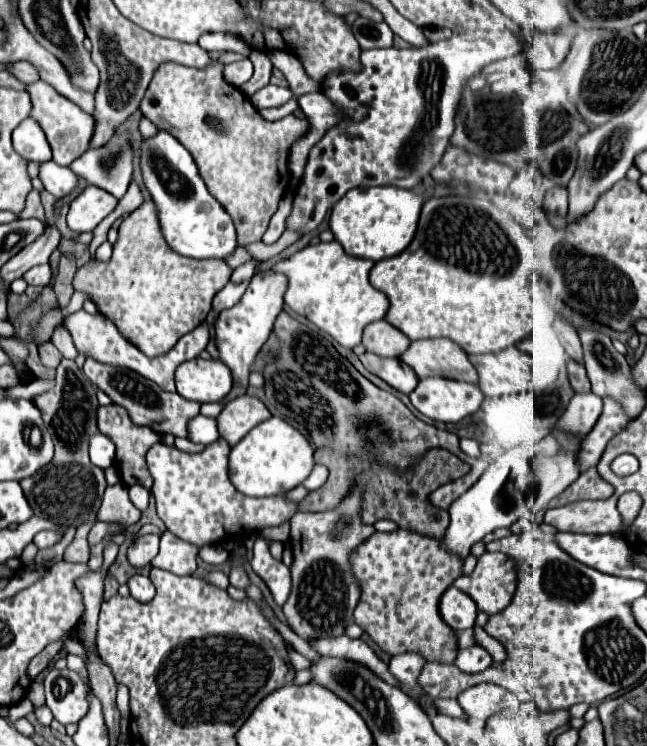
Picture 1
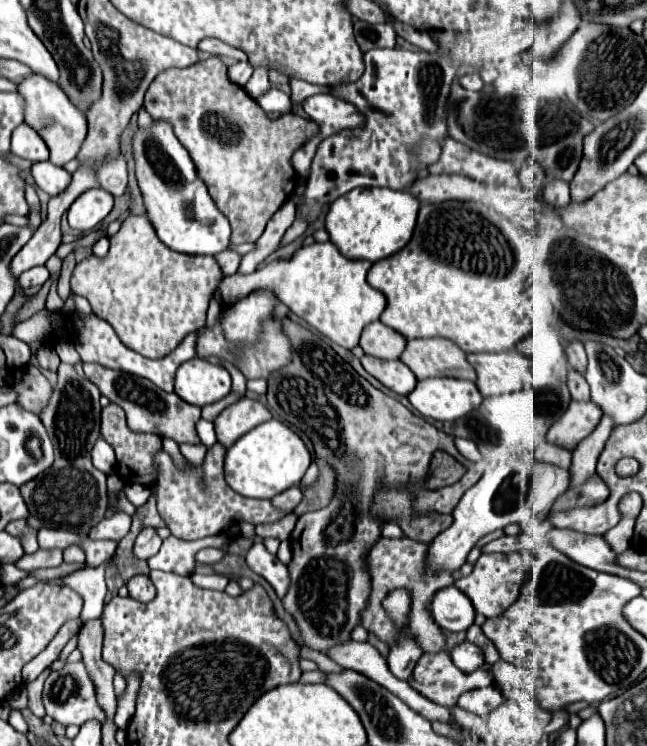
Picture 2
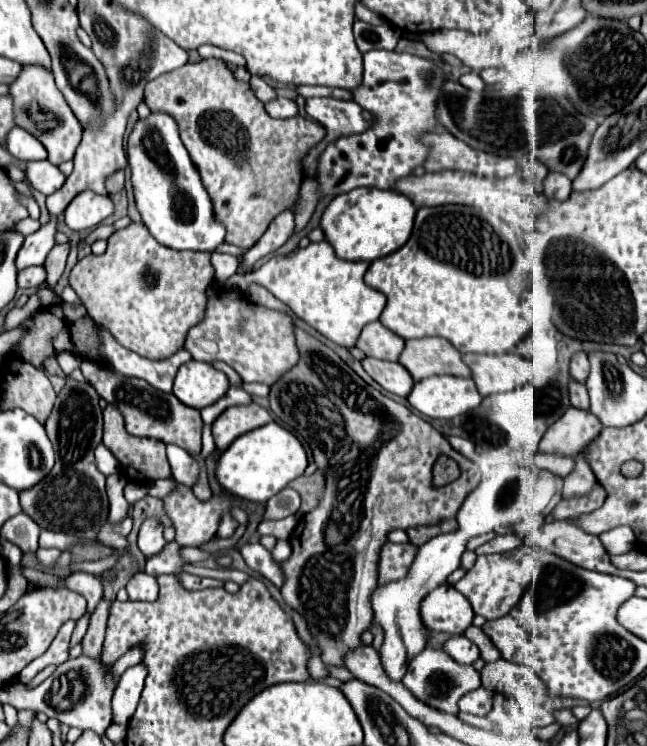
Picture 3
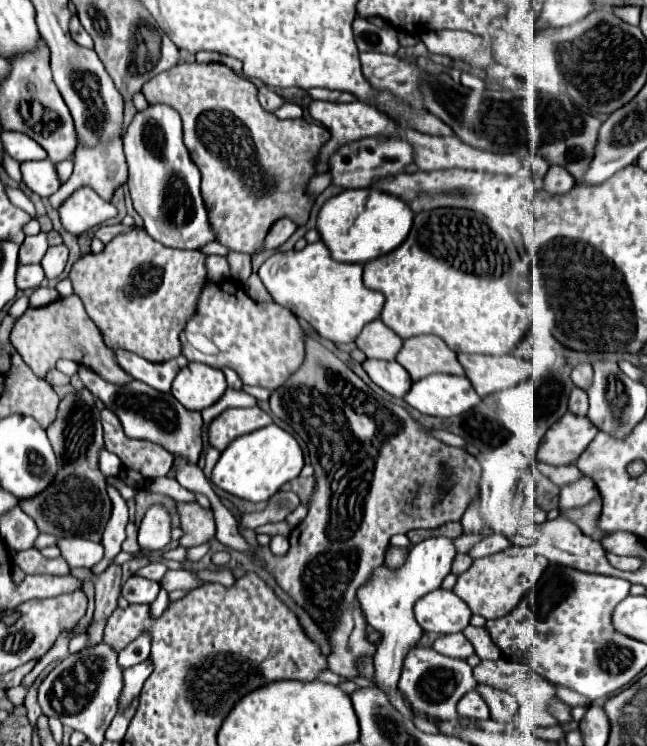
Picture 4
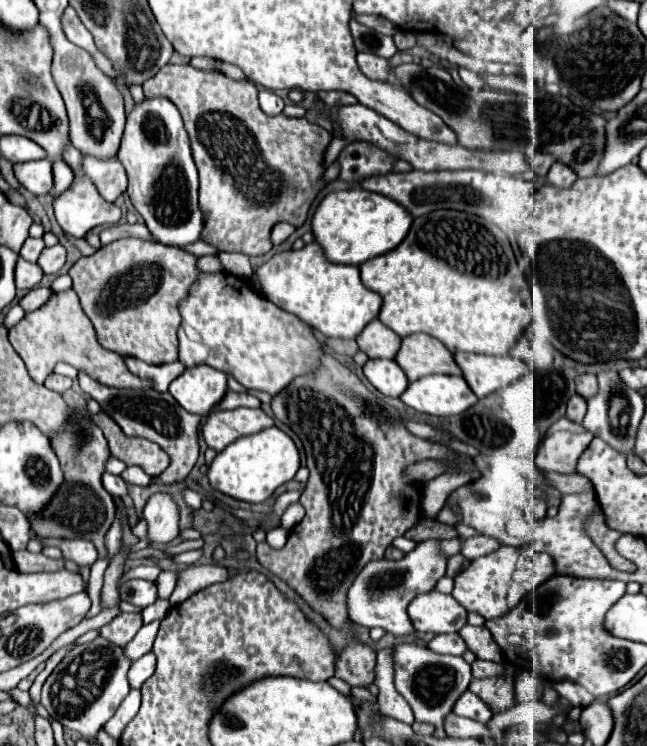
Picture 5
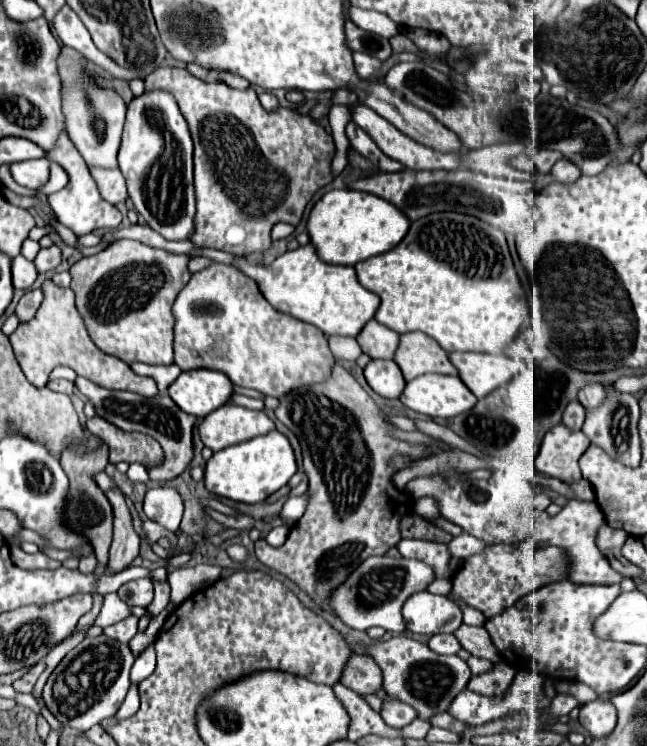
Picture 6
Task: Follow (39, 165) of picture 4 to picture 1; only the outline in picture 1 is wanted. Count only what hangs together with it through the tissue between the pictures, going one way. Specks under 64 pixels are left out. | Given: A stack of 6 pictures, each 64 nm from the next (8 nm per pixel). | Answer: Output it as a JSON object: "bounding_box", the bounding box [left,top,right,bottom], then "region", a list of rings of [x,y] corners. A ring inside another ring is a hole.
{"bounding_box":[38,160,78,198],"region":[[[52,160],[40,164],[38,168],[38,178],[42,180],[44,188],[56,196],[56,198],[64,198],[66,194],[70,194],[76,184],[78,184],[78,176],[64,166],[56,166]]]}

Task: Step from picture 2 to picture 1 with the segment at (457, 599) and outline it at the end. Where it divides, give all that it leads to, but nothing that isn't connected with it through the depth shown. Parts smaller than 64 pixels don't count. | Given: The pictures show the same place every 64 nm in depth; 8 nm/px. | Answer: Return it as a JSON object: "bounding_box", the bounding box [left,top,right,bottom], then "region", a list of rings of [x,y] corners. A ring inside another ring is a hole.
{"bounding_box":[440,586,476,630],"region":[[[450,586],[442,596],[440,596],[440,616],[442,620],[452,628],[452,630],[464,630],[464,628],[472,628],[474,620],[476,620],[476,604],[474,600],[456,590],[454,586]]]}

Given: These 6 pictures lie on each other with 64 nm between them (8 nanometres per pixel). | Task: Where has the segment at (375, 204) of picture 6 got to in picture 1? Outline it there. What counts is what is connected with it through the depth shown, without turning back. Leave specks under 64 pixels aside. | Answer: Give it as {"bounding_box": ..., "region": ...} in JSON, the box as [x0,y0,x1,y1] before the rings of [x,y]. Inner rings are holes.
{"bounding_box":[330,186,424,262],"region":[[[396,186],[356,188],[334,204],[330,212],[330,230],[346,254],[378,262],[400,254],[412,242],[422,204],[424,198],[420,194]]]}

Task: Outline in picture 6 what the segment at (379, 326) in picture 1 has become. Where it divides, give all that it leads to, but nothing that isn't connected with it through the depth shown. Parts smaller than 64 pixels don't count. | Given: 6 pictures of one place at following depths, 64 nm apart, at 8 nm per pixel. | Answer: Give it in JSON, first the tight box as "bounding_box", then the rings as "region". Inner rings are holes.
{"bounding_box":[356,320,398,358],"region":[[[370,320],[356,336],[360,348],[370,358],[392,358],[398,348],[398,334],[376,320]]]}

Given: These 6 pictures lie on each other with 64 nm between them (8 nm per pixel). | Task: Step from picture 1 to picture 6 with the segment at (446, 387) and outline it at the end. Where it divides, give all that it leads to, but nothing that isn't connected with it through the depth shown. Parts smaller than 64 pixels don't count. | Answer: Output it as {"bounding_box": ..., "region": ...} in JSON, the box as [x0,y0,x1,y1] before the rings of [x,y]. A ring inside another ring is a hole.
{"bounding_box":[400,374,476,418],"region":[[[424,374],[406,384],[400,402],[430,418],[452,418],[472,408],[476,404],[476,396],[458,376]]]}

